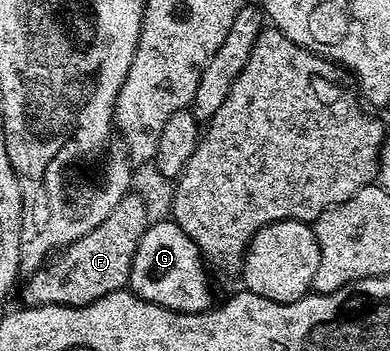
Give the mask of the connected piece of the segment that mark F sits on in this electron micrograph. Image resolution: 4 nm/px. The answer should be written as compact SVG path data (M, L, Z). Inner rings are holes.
M135 191L128 192L100 225L62 251L56 252L47 263L26 278L28 280L23 287L22 302L26 306L69 304L80 307L106 293L124 290L128 286L137 241L150 223L142 197Z

